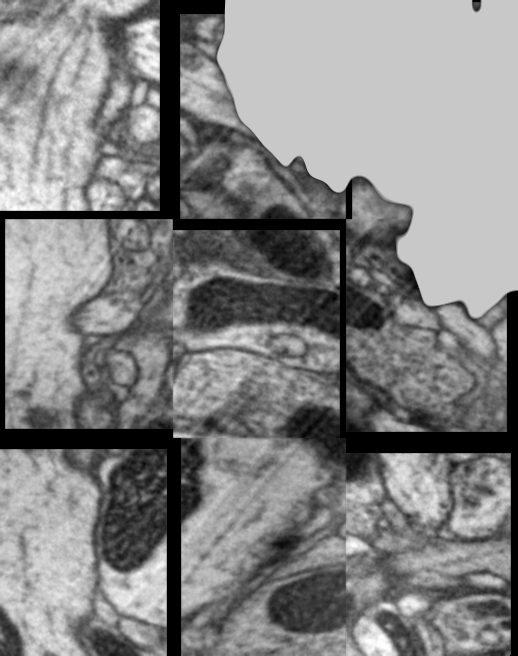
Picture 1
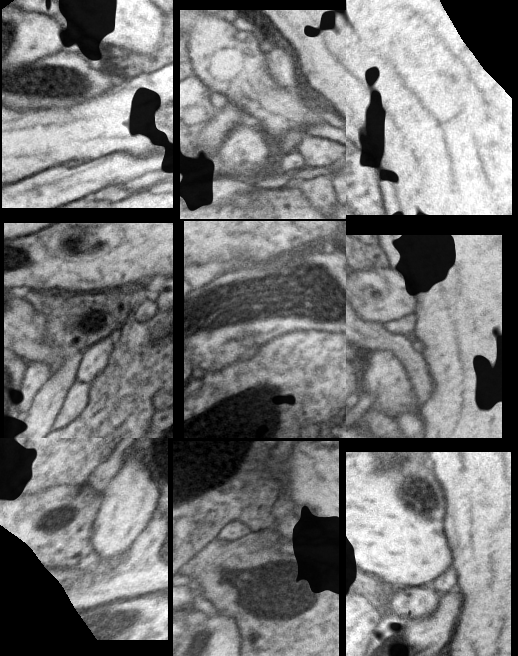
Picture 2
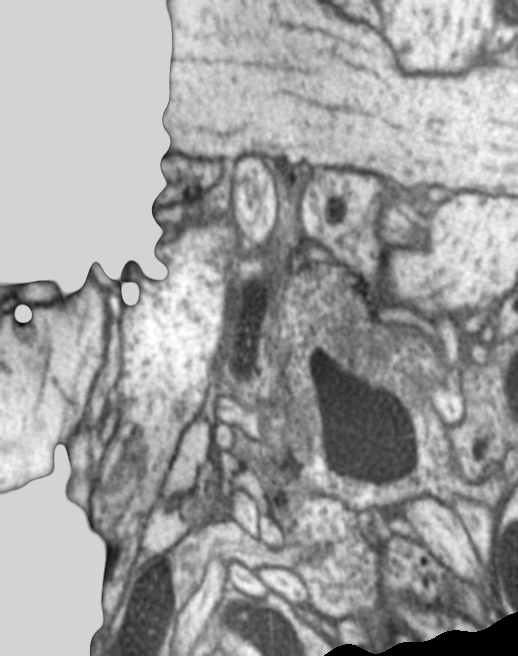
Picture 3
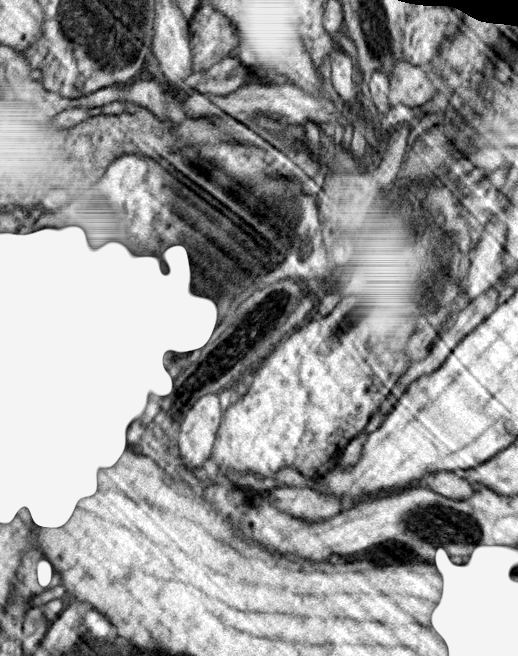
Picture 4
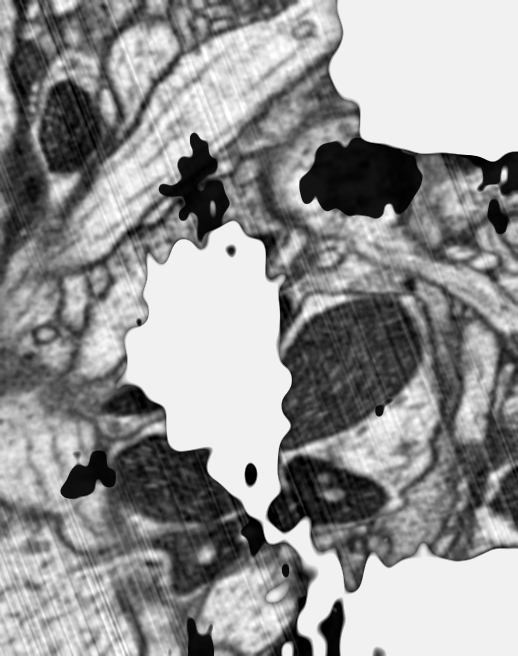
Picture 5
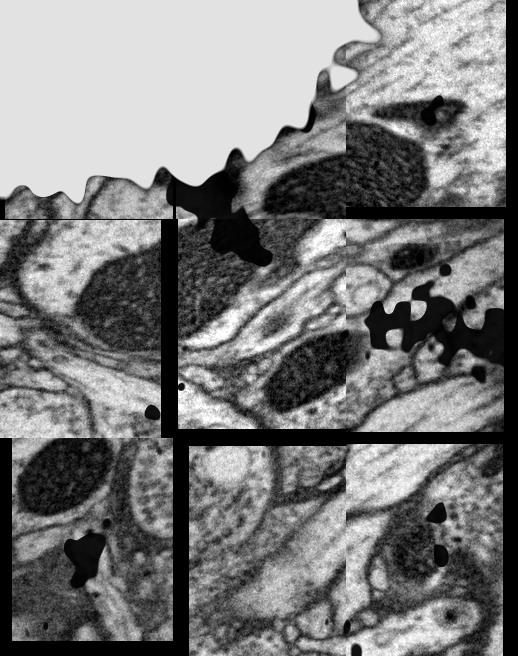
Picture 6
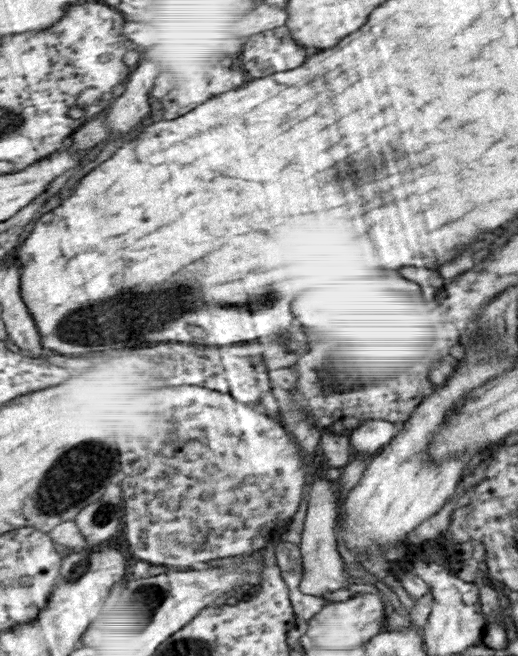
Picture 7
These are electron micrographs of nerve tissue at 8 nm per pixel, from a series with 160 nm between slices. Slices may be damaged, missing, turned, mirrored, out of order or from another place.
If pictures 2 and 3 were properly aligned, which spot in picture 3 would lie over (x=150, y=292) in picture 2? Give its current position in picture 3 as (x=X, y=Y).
(x=202, y=425)

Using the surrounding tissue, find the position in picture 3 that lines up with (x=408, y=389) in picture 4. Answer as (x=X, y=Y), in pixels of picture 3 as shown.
(x=103, y=359)

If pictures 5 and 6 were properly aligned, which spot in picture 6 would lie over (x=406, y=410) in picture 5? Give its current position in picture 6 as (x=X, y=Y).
(x=105, y=238)

